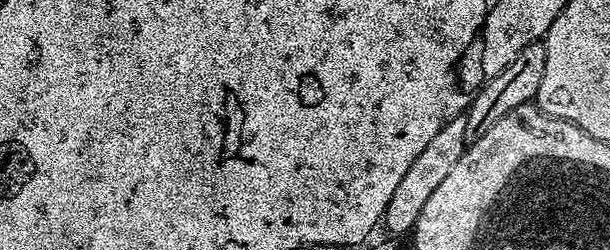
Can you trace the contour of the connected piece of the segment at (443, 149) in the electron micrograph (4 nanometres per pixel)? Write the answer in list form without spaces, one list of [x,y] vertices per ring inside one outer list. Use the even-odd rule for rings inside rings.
[[[466,113],[458,114],[453,120],[443,125],[441,132],[437,132],[437,136],[429,140],[429,144],[425,144],[421,156],[413,160],[409,172],[405,172],[401,184],[397,184],[397,192],[393,192],[393,200],[389,200],[385,208],[382,221],[384,227],[388,226],[395,234],[403,234],[406,230],[407,233],[414,231],[418,217],[422,208],[428,203],[429,196],[440,187],[441,180],[448,176],[449,171],[456,166],[457,160],[461,160],[461,156],[467,151],[469,143],[465,136],[466,123]]]

